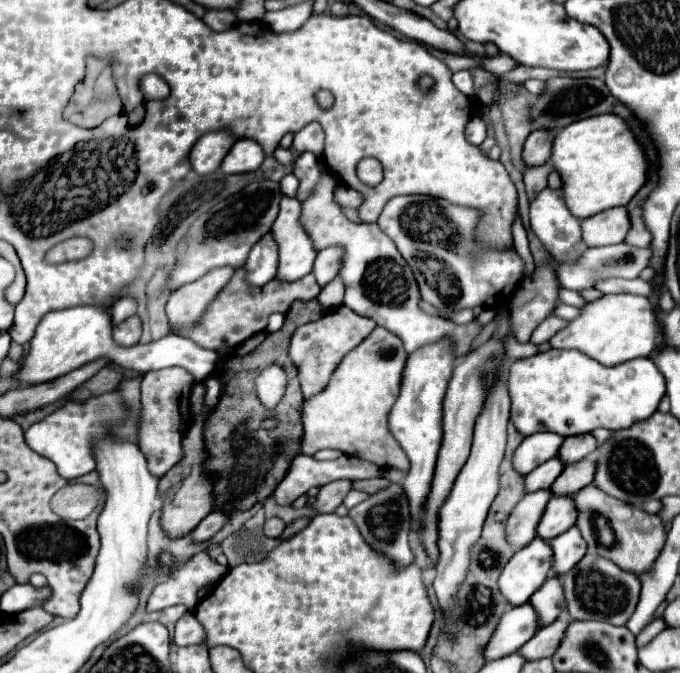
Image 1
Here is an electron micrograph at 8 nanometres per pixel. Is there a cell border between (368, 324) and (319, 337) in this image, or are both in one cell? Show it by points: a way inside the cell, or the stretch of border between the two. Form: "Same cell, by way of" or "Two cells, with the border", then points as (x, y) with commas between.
Same cell, by way of (344, 331)

